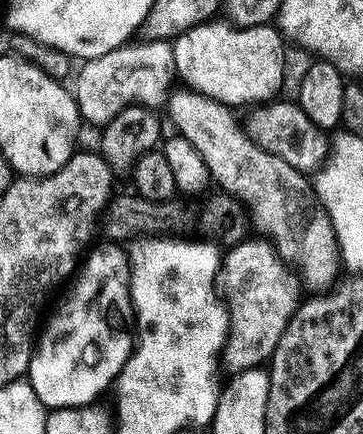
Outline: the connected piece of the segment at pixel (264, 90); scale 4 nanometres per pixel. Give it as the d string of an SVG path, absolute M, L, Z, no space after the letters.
M212 20L194 24L172 41L176 75L182 76L192 91L230 106L253 104L273 95L285 74L280 34L269 24L244 28L232 22L220 24Z

